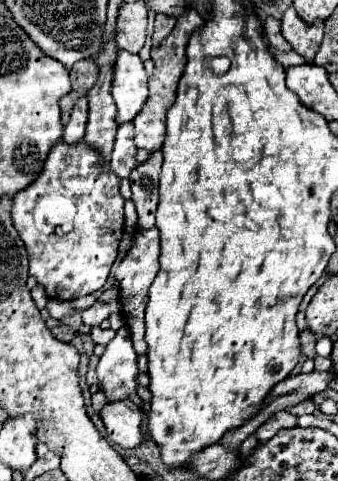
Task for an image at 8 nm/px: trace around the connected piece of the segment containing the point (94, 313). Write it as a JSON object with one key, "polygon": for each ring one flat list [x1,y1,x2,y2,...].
{"polygon":[[114,298,110,302,98,302,96,300,90,308,86,308,86,310,80,312,84,324,88,326,100,326,112,314,120,314,120,300,118,298]]}

